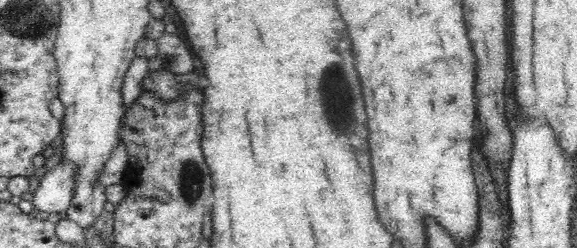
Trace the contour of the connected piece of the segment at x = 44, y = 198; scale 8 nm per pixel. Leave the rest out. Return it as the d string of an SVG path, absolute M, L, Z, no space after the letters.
M60 161L40 180L33 193L32 203L40 214L62 213L69 208L73 200L73 189L76 185L76 165Z

